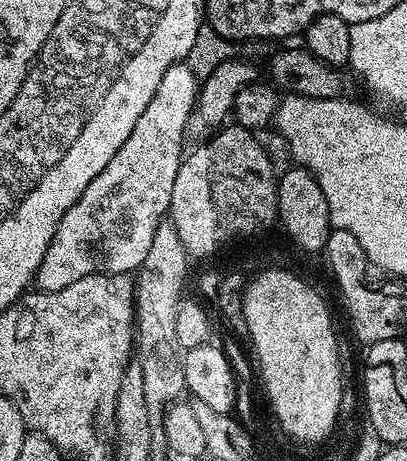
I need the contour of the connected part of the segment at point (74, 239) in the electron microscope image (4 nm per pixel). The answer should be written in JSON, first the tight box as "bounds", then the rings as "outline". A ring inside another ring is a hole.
{"bounds":[35,62,201,291],"outline":[[[187,62],[172,63],[170,69],[162,76],[154,97],[150,97],[150,105],[138,117],[134,129],[126,141],[122,141],[122,149],[110,157],[106,169],[86,185],[86,193],[66,209],[62,221],[58,221],[58,229],[54,229],[54,237],[46,249],[46,257],[42,257],[42,265],[38,265],[35,286],[41,291],[57,291],[66,289],[66,285],[74,285],[74,281],[82,281],[82,277],[91,275],[126,275],[139,272],[142,261],[146,261],[146,252],[154,238],[154,232],[160,223],[165,222],[170,209],[170,197],[174,193],[174,177],[178,177],[180,161],[186,154],[187,119],[196,106],[197,94],[201,84]]]}

